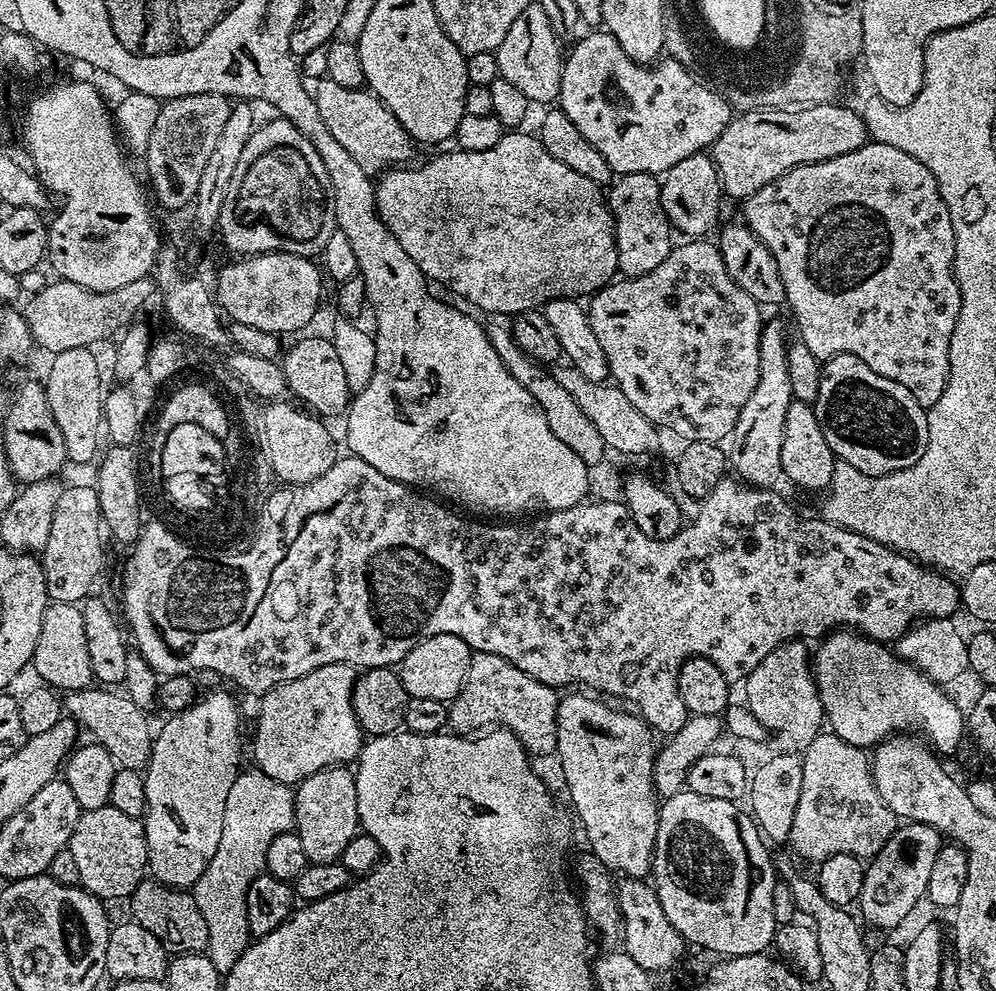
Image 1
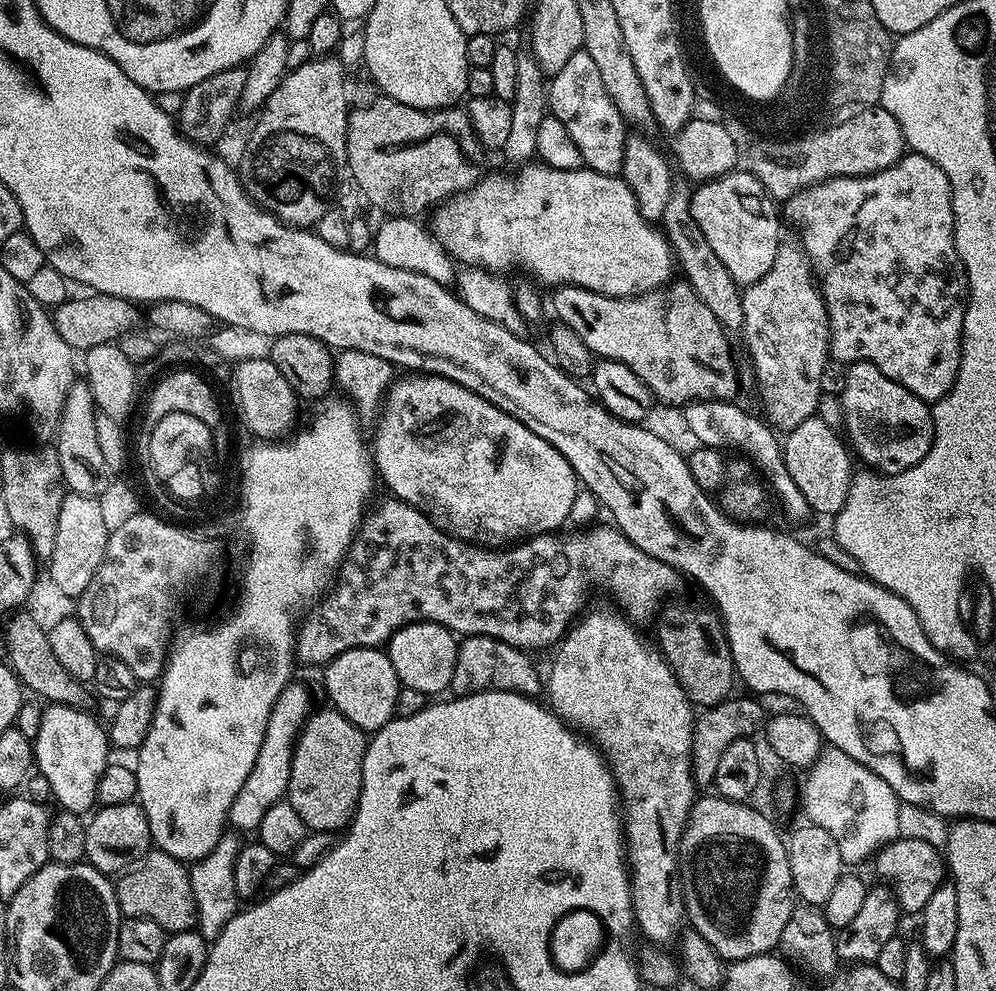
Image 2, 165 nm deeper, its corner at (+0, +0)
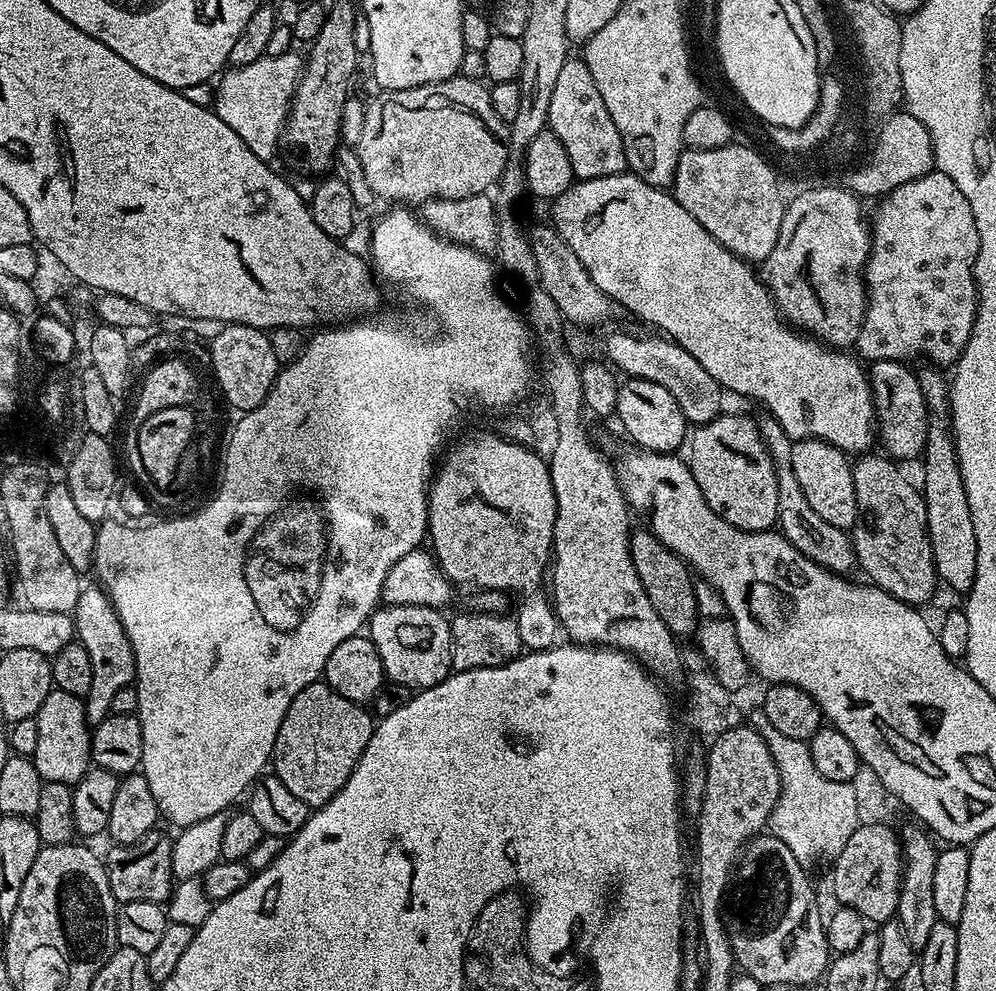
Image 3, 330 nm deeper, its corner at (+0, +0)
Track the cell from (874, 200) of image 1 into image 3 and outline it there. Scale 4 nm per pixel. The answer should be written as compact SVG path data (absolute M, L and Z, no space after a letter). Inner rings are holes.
M933 170L922 178L914 178L914 182L906 182L906 186L898 186L879 204L876 217L870 220L872 249L864 264L868 313L864 315L864 328L856 339L855 351L868 362L912 362L915 356L925 356L925 361L936 366L955 365L972 336L978 303L976 276L972 272L978 258L978 226L974 226L970 202L946 174Z

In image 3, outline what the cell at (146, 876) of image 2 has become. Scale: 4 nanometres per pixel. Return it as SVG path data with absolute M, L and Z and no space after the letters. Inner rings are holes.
M153 830L133 844L118 844L109 847L106 867L110 894L117 905L126 902L154 902L163 905L172 894L172 841L171 835Z

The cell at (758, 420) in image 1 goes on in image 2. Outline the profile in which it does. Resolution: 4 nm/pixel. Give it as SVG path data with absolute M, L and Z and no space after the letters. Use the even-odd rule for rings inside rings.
M781 243L778 254L774 254L774 266L770 266L770 270L766 270L758 282L743 289L742 318L742 337L752 355L750 371L754 377L754 388L760 391L760 404L765 412L763 415L769 425L775 426L781 433L790 433L794 426L816 415L816 407L822 395L820 387L824 384L824 367L830 364L828 311L824 305L824 294L814 265L799 243Z

